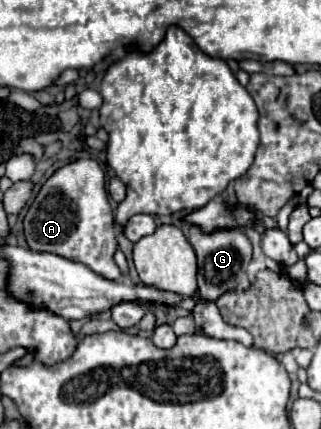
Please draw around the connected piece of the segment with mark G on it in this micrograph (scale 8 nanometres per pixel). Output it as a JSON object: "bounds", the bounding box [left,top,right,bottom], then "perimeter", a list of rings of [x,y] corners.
{"bounds":[189,227,253,301],"perimeter":[[[191,227],[189,229],[189,243],[197,255],[199,293],[207,301],[217,301],[225,291],[237,289],[237,285],[241,283],[241,279],[247,273],[247,265],[249,265],[251,253],[253,253],[251,241],[245,237],[243,231],[231,229],[231,231],[217,231],[217,233],[205,235],[197,227]]]}

